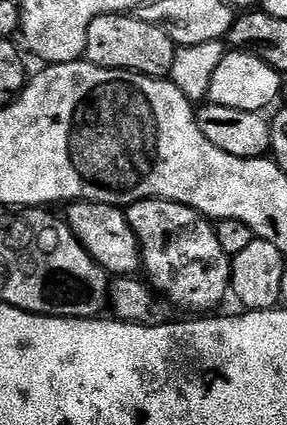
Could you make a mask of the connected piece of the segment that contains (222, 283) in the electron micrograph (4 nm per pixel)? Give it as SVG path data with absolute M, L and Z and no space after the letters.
M145 198L125 207L128 224L136 232L142 249L142 270L149 282L171 307L210 312L225 300L230 289L231 255L220 248L214 222L204 214L166 198Z

